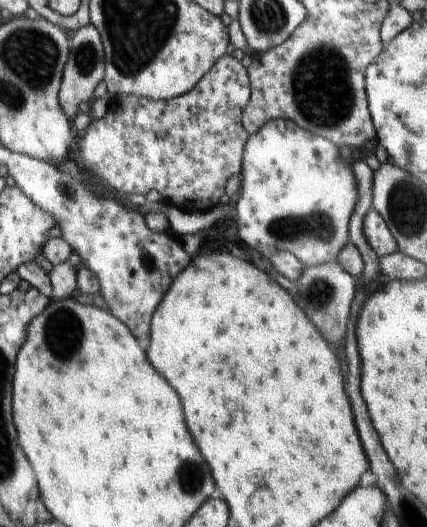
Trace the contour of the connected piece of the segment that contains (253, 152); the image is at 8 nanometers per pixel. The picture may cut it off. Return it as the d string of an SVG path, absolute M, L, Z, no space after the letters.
M270 120L251 134L242 158L241 196L236 203L236 220L241 240L259 250L265 258L273 252L293 254L304 267L335 262L339 251L350 240L349 223L359 200L357 178L351 162L342 158L339 147L326 138L315 136L292 120Z

